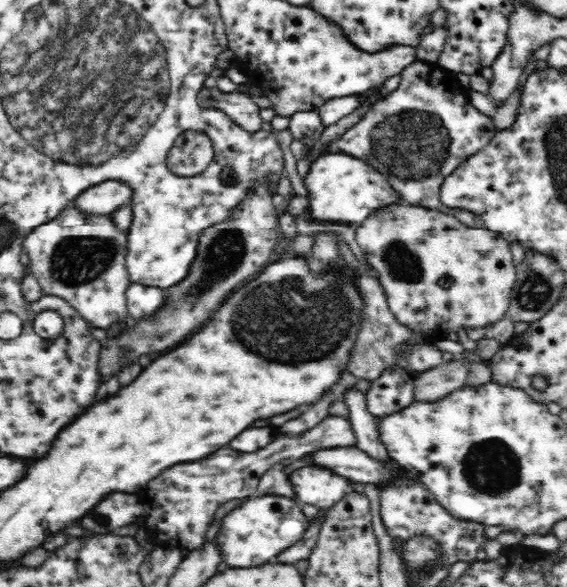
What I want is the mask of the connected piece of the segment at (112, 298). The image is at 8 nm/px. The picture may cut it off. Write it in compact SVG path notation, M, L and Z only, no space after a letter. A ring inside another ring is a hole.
M70 205L54 220L34 228L28 233L22 243L30 263L27 273L36 277L46 295L59 296L76 309L92 330L106 330L114 322L125 322L128 318L128 307L125 292L131 285L126 268L128 252L127 233L115 226L112 214L100 216L95 213L84 213L78 206Z

